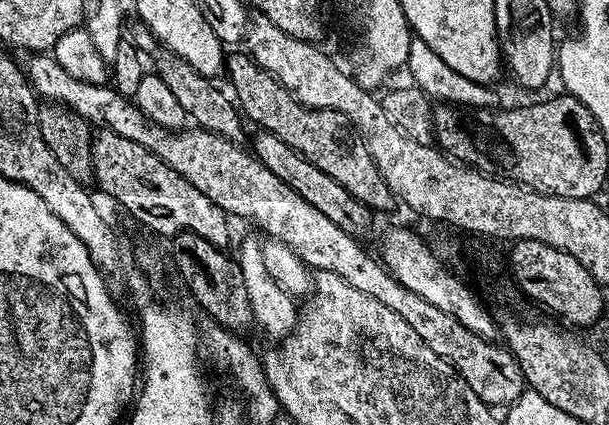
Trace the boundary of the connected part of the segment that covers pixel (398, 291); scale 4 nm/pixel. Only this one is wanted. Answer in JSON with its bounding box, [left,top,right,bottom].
[25,55,525,407]

